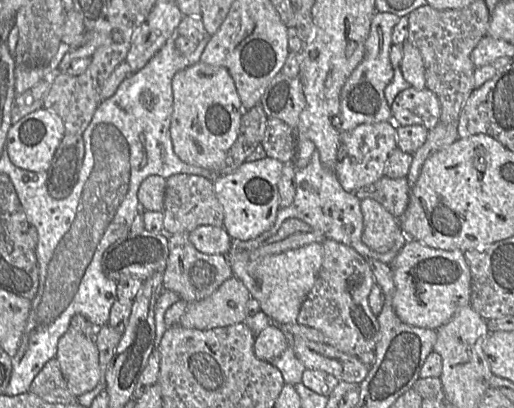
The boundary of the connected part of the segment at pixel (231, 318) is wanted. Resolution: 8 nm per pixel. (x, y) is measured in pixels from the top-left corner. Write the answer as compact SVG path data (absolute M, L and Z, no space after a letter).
M232 276L208 298L188 304L178 324L184 328L210 330L244 323L250 297L243 282Z

